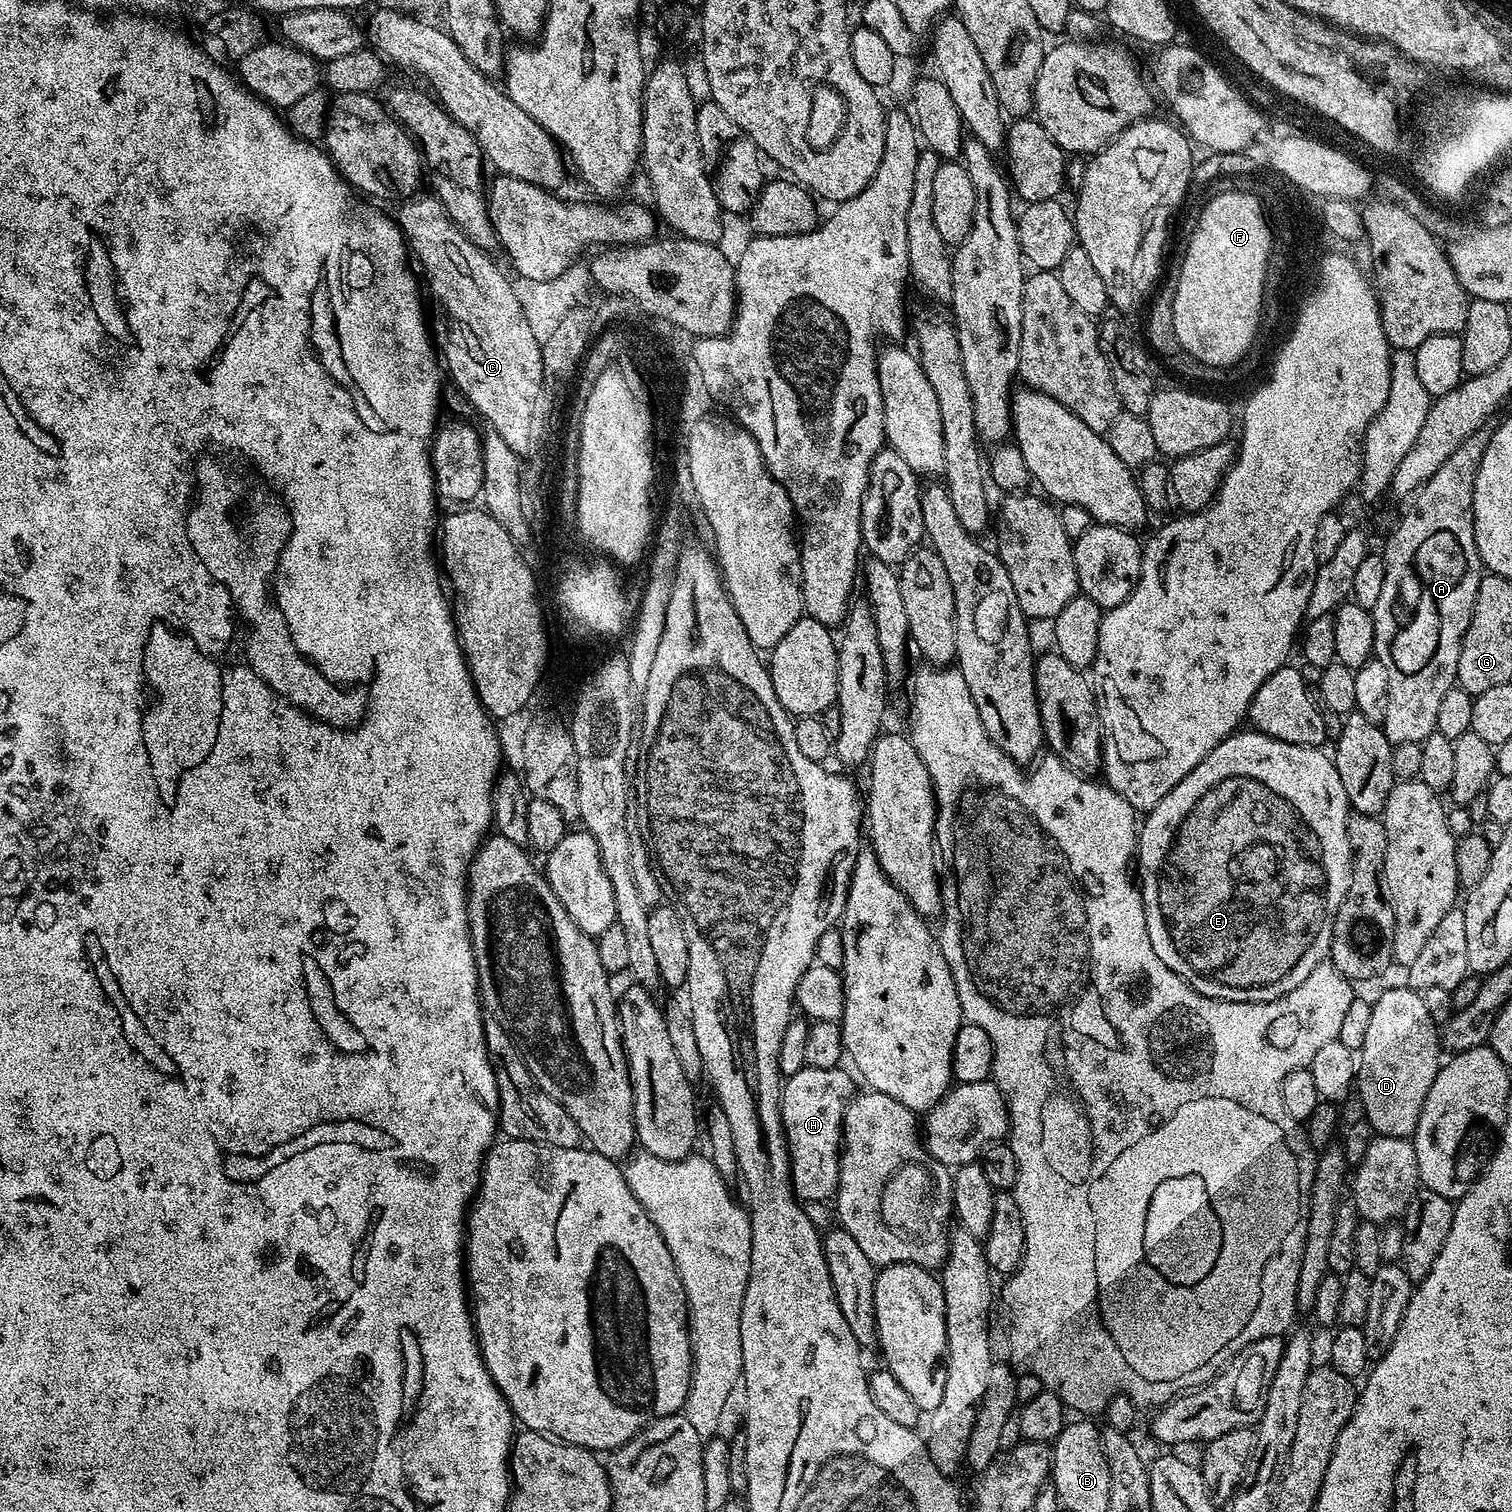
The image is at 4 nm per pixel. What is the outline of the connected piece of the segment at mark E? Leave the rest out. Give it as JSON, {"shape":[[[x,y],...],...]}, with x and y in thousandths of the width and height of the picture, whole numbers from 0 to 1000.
{"shape":[[[830,483],[823,483],[812,487],[805,495],[800,496],[799,501],[792,504],[792,507],[756,540],[753,548],[753,585],[757,593],[758,615],[761,618],[762,630],[766,631],[776,644],[792,655],[792,657],[800,660],[813,663],[843,663],[853,657],[858,649],[864,649],[866,642],[874,640],[879,634],[884,605],[894,583],[894,560],[892,554],[893,532],[890,522],[888,522],[888,515],[885,515],[884,503],[879,498],[878,500],[870,493],[843,489]]]}

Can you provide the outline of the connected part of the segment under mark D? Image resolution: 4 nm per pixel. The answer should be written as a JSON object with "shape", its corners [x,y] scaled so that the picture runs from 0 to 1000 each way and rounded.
{"shape":[[[918,653],[911,661],[908,661],[907,665],[903,690],[898,695],[898,725],[899,722],[899,730],[902,732],[901,738],[905,741],[908,749],[934,753],[937,751],[937,739],[942,731],[942,725],[946,724],[947,712],[954,706],[954,688],[950,683],[950,685],[947,683],[947,674],[940,665],[939,656],[936,653]]]}

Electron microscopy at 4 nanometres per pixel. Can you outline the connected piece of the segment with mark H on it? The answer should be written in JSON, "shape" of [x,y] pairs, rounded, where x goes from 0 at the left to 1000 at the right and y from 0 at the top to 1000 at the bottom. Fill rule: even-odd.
{"shape":[[[531,706],[521,712],[516,720],[516,741],[521,754],[524,769],[524,786],[530,794],[550,794],[556,784],[556,761],[558,753],[558,737],[567,722],[560,706]]]}

